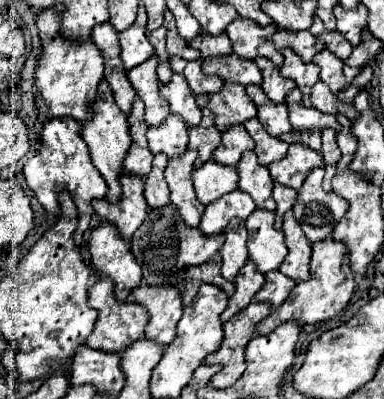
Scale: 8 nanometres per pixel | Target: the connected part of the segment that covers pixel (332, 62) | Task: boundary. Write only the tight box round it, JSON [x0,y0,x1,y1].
[313,48,347,92]

